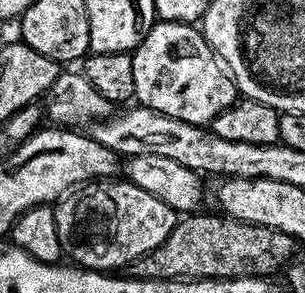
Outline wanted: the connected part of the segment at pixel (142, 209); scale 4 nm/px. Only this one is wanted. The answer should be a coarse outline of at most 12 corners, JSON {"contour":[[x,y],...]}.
{"contour":[[127,178],[55,201],[73,265],[120,270],[170,238],[177,212]]}

